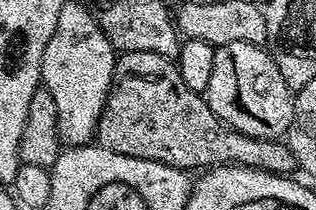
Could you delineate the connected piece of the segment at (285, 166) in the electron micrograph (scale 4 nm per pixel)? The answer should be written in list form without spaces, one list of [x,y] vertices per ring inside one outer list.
[[[124,51],[115,58],[112,85],[100,113],[96,143],[104,149],[112,149],[112,153],[124,153],[124,157],[160,161],[183,169],[241,165],[287,177],[299,170],[286,142],[248,137],[222,122],[199,92],[184,85],[177,62],[160,53]]]

